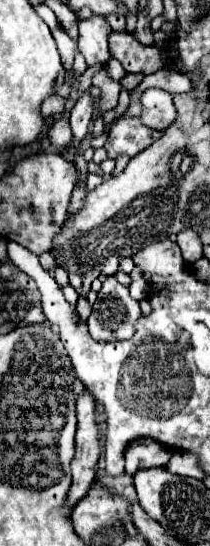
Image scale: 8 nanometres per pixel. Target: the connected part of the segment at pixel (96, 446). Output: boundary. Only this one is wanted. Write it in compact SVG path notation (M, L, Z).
M82 393L76 403L78 431L76 455L72 459L72 487L68 493L68 507L72 509L90 489L96 479L96 465L100 459L100 433L96 425L96 401L90 393Z

